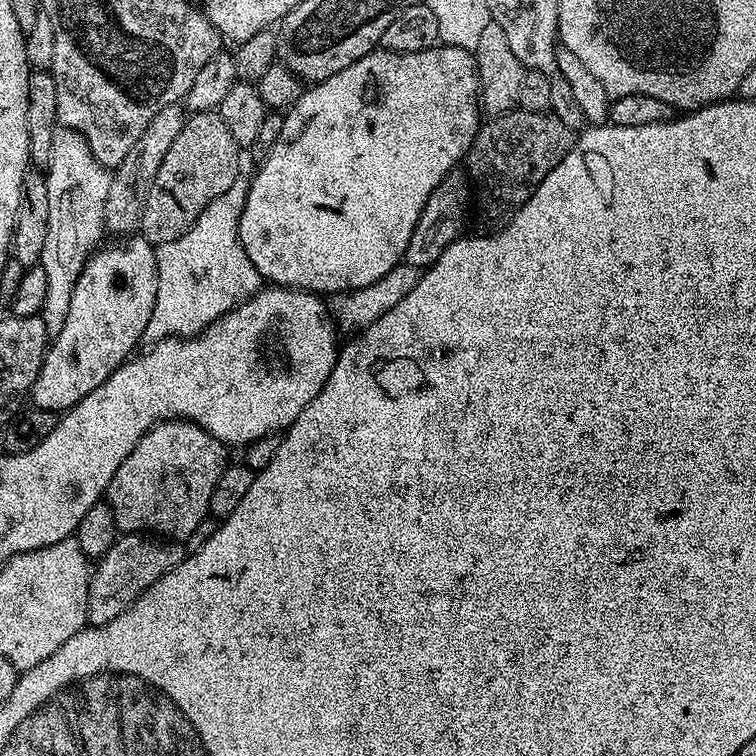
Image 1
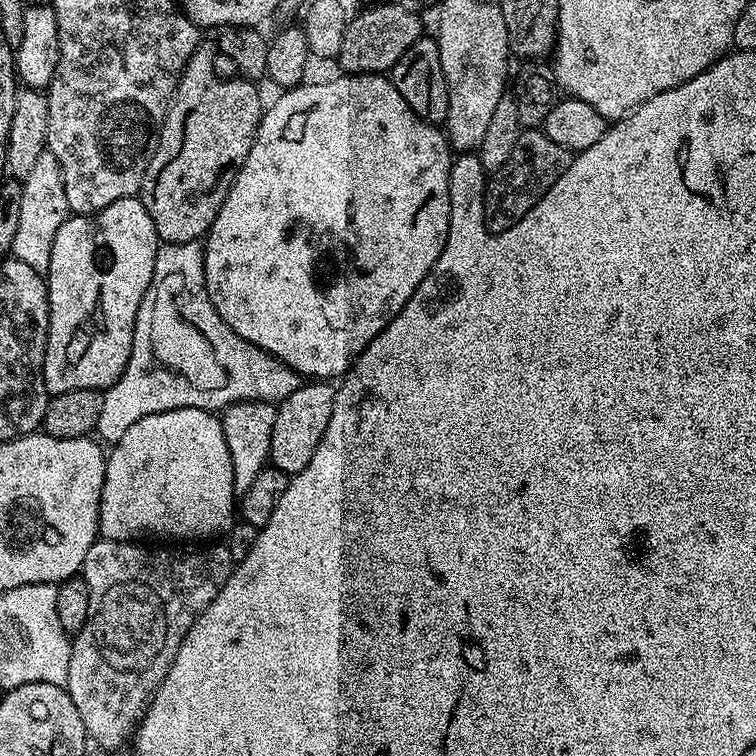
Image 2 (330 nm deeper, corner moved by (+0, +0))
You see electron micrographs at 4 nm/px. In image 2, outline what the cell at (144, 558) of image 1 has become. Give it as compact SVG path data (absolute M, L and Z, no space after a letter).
M97 538L90 546L90 550L84 559L82 569L82 578L88 587L90 594L90 614L86 614L86 626L82 626L80 632L75 633L72 640L72 653L70 654L70 674L66 691L68 697L74 702L74 706L78 710L78 714L82 718L82 726L84 731L93 745L97 744L100 748L112 752L115 748L123 749L125 745L131 741L136 735L136 729L140 726L140 721L144 719L144 713L148 711L148 705L152 699L152 693L160 687L164 681L164 675L170 670L170 666L174 662L174 658L178 654L178 650L182 646L182 638L186 638L186 634L190 630L190 626L199 618L201 612L206 606L210 606L210 602L214 602L214 598L222 590L224 583L228 581L234 567L233 561L228 561L228 552L224 548L208 548L212 546L204 546L200 552L200 556L179 556L176 552L171 552L168 546L145 546L140 542L125 542L122 540L106 540Z

